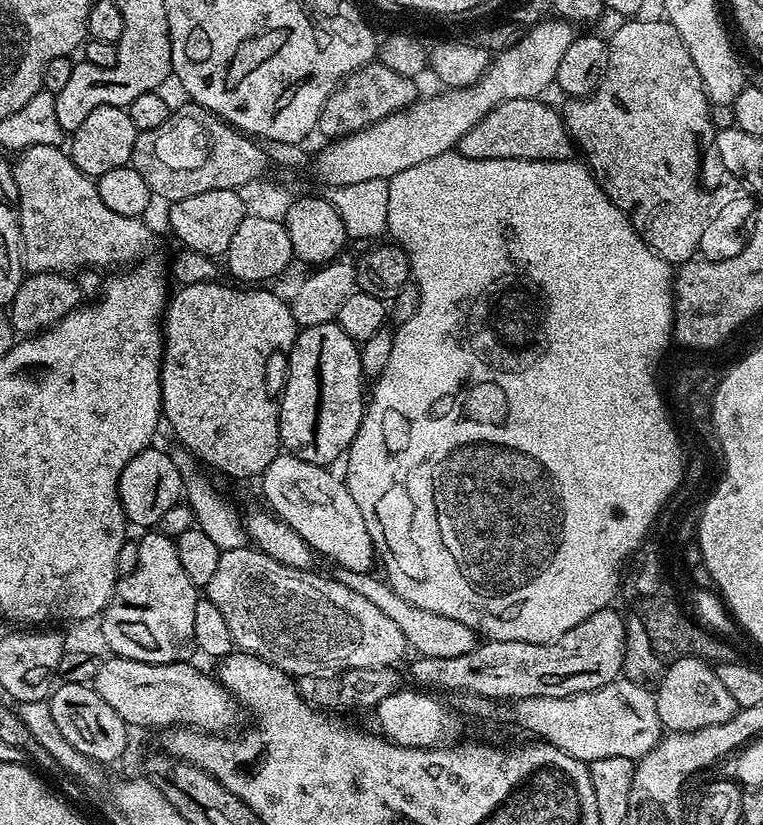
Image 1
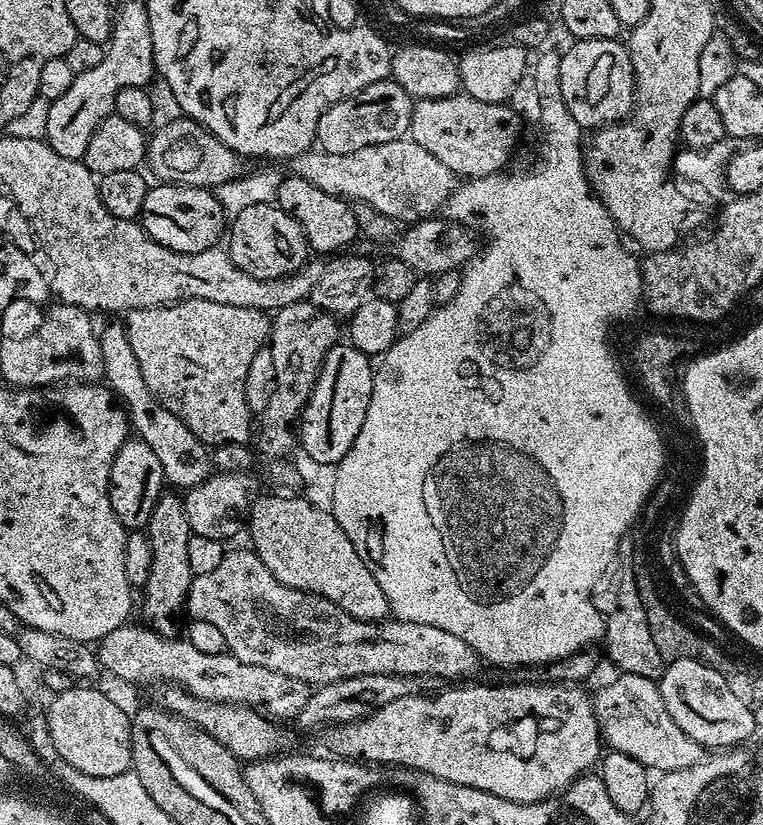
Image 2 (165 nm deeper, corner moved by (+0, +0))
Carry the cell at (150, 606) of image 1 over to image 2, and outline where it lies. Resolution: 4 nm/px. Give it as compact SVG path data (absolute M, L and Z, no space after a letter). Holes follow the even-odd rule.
M161 495L146 525L146 535L152 547L152 562L150 564L150 578L146 578L142 589L144 601L141 604L139 601L138 604L138 612L144 615L143 623L154 631L161 632L164 636L171 636L177 631L175 629L176 619L179 618L180 612L182 616L182 613L185 611L187 592L190 590L193 580L193 574L190 570L190 557L186 555L186 546L190 542L193 532L190 523L187 522L183 499L179 495L177 497L168 495Z

